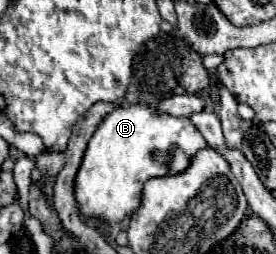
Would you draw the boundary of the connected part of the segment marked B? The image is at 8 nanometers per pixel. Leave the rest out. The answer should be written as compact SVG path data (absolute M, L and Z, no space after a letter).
M145 103L115 107L93 133L81 169L75 177L75 195L81 205L81 215L83 217L95 215L109 223L123 221L135 211L135 207L139 207L139 191L147 179L183 173L191 165L195 153L201 149L207 149L207 143L189 117L173 117L167 113L157 113L153 107Z

